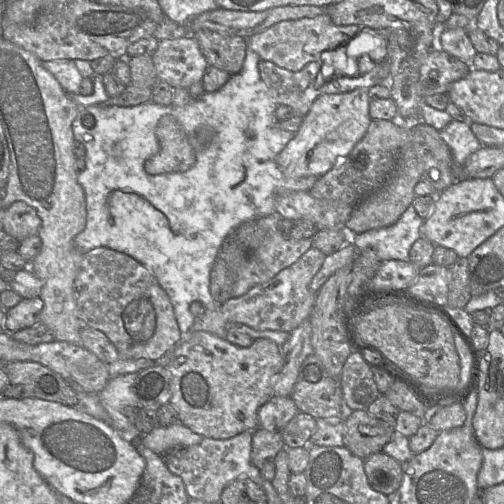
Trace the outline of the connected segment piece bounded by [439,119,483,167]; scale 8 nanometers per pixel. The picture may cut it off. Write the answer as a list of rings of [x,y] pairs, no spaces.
[[[452,120],[440,132],[440,137],[451,151],[453,163],[463,167],[466,159],[483,145],[470,128],[470,124]]]

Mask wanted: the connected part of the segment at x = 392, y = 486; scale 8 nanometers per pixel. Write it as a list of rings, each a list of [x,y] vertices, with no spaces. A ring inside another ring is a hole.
[[[383,451],[364,459],[364,470],[370,486],[386,496],[394,493],[402,483],[402,464]]]

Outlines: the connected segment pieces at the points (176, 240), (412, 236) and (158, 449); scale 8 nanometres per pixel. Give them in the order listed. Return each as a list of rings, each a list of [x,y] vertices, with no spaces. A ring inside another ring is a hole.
[[[247,48],[246,50],[246,57],[242,67],[242,70],[238,74],[231,75],[229,80],[226,84],[221,87],[219,90],[215,92],[205,92],[204,95],[197,99],[192,100],[189,104],[178,107],[173,104],[171,106],[162,106],[158,105],[152,101],[142,103],[140,105],[131,106],[131,107],[121,107],[117,105],[109,105],[109,106],[100,106],[99,104],[103,104],[110,99],[108,96],[104,83],[102,80],[102,75],[98,75],[94,72],[89,78],[91,79],[94,85],[94,92],[92,95],[89,96],[82,96],[79,94],[69,94],[70,98],[79,106],[77,116],[73,120],[72,123],[72,130],[74,140],[80,142],[84,145],[86,149],[85,154],[85,162],[86,167],[82,172],[79,172],[77,176],[78,183],[84,190],[85,199],[86,199],[86,226],[82,232],[80,232],[74,238],[74,245],[75,247],[81,251],[82,253],[86,253],[96,247],[107,247],[112,250],[116,250],[118,252],[122,252],[127,254],[145,266],[152,275],[157,279],[160,286],[165,290],[168,294],[173,308],[175,317],[179,326],[179,329],[182,333],[182,337],[179,341],[183,341],[184,339],[189,339],[191,333],[198,332],[198,331],[206,331],[213,334],[216,334],[222,338],[225,338],[227,331],[239,331],[248,334],[254,340],[258,338],[268,338],[274,341],[279,346],[282,346],[287,339],[289,338],[290,332],[283,332],[283,331],[274,331],[274,330],[256,330],[246,324],[231,322],[226,323],[223,321],[219,307],[221,304],[218,304],[211,295],[210,291],[210,274],[213,264],[218,256],[218,253],[230,235],[230,233],[240,226],[241,224],[257,220],[259,218],[266,217],[276,212],[275,204],[276,198],[285,193],[296,192],[296,191],[309,191],[315,182],[319,179],[317,176],[307,176],[301,178],[288,178],[286,177],[276,163],[276,157],[278,154],[283,150],[283,148],[287,145],[287,143],[294,138],[295,133],[291,131],[282,130],[278,127],[278,120],[275,116],[275,111],[278,106],[277,102],[273,99],[270,95],[268,90],[263,83],[258,63],[260,61],[259,55],[254,52],[252,49]],[[81,107],[85,107],[87,114],[91,114],[95,118],[95,125],[92,128],[86,128],[82,124],[82,115],[81,115]],[[165,115],[172,116],[184,129],[186,132],[189,142],[192,148],[195,151],[195,164],[185,172],[176,172],[176,173],[166,173],[166,174],[159,174],[159,175],[149,175],[145,172],[144,163],[147,159],[151,158],[152,156],[156,155],[159,152],[160,146],[157,140],[155,129],[157,126],[158,121],[161,117]],[[202,130],[212,130],[213,131],[213,138],[212,143],[209,147],[202,147],[199,143],[195,140],[195,134]],[[194,301],[200,301],[205,306],[205,312],[198,317],[195,317],[189,310],[190,304]]]
[[[410,205],[391,226],[354,234],[345,230],[345,243],[353,243],[358,251],[372,249],[381,261],[409,261],[410,248],[422,236],[423,224],[424,220]]]
[[[182,423],[163,427],[157,425],[147,435],[142,435],[136,445],[142,445],[153,452],[165,456],[168,452],[199,444],[203,436],[190,430]]]

